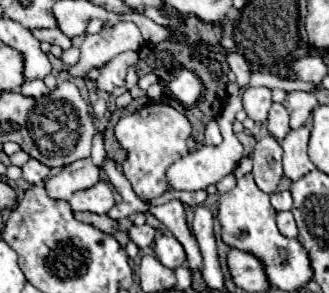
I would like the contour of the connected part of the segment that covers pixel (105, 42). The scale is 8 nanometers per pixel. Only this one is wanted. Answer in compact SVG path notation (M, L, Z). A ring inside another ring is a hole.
M117 22L115 26L103 26L97 34L87 34L81 44L79 64L69 68L71 76L83 78L89 68L101 66L127 50L139 50L143 44L141 32L133 22Z

